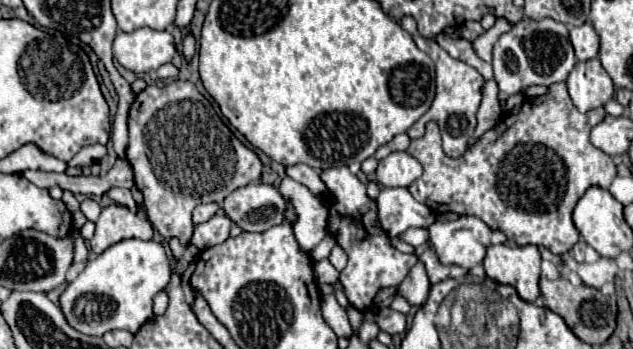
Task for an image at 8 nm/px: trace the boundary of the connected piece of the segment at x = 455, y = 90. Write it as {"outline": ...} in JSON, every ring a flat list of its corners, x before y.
{"outline":[[402,17,400,25,412,33,416,45,426,51,432,61,436,63,436,97,432,101,432,107,406,131,410,139,418,139,424,135,424,125,430,121,430,119,436,119,438,125,440,125,440,133,442,133,442,141,444,141,444,153,448,157,462,157,462,153,466,151,466,145,468,145,468,139,472,137,474,129,476,129,476,111,480,107,480,101,482,101,482,87,484,87,484,79,482,75,470,67,468,63,460,61,460,59,454,59,450,57,434,39,426,39,418,33,416,29,416,21,412,17]]}

